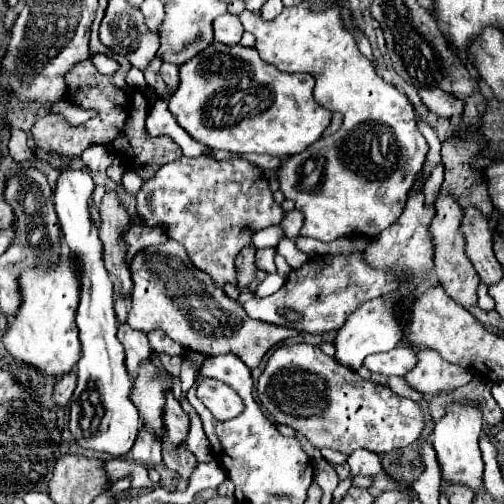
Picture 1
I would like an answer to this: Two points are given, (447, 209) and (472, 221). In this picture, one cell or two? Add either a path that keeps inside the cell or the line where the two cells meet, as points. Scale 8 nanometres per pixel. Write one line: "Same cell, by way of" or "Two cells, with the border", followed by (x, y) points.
Two cells, with the border (463, 210), (464, 216), (460, 225), (460, 233), (463, 233), (464, 236), (465, 254), (475, 267), (480, 283)

